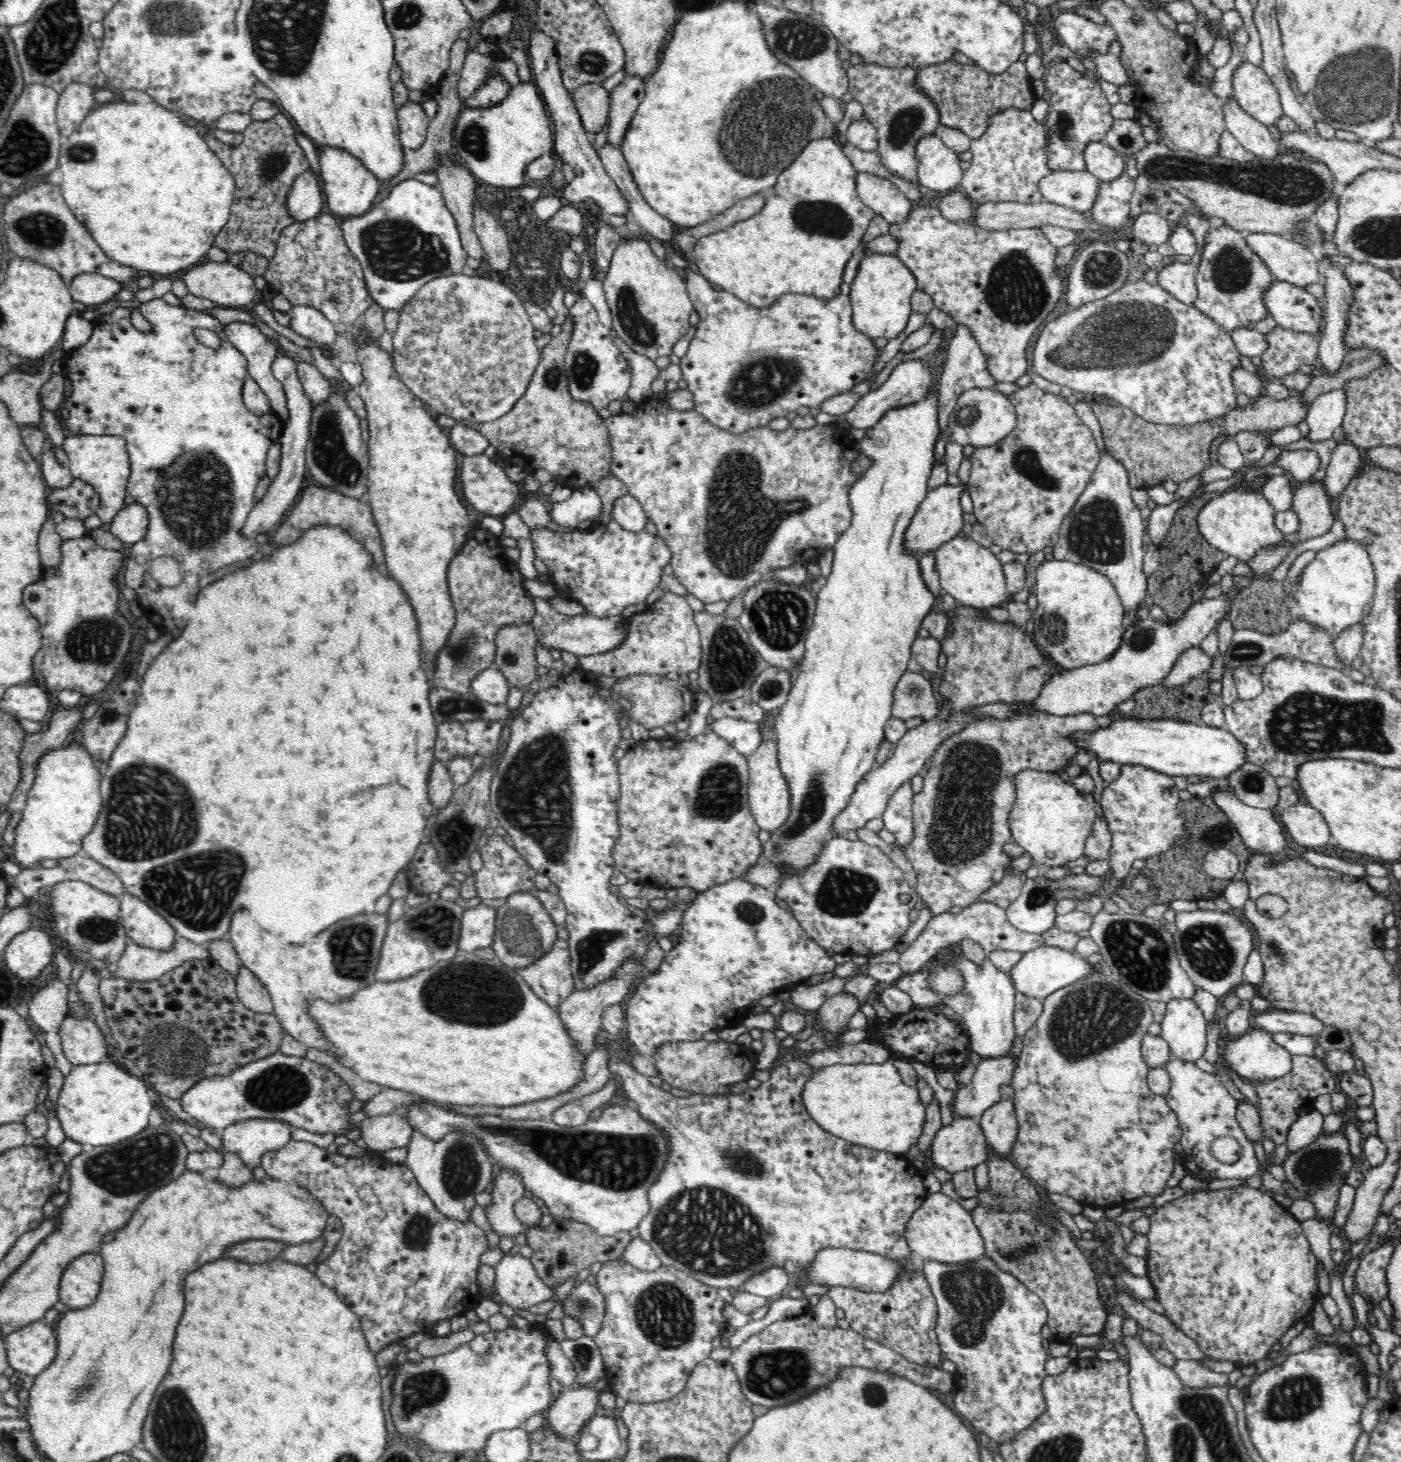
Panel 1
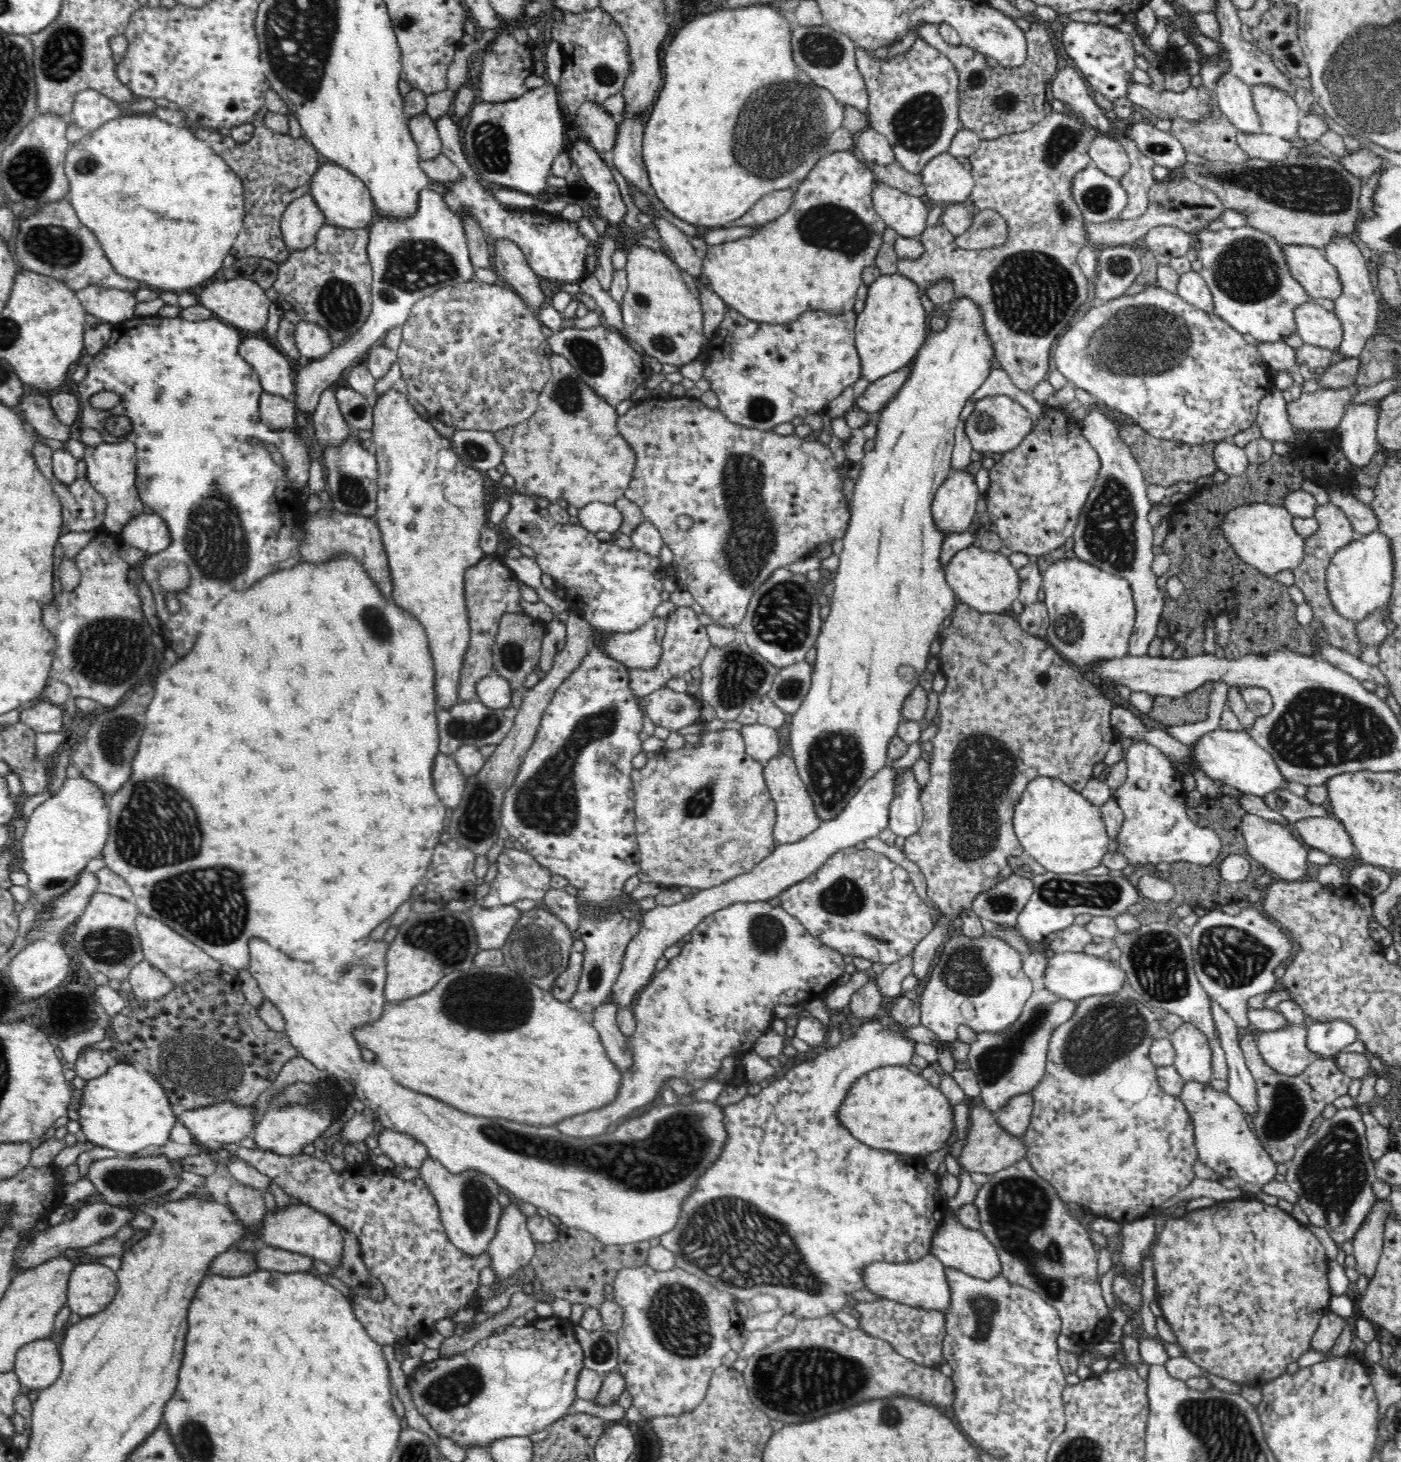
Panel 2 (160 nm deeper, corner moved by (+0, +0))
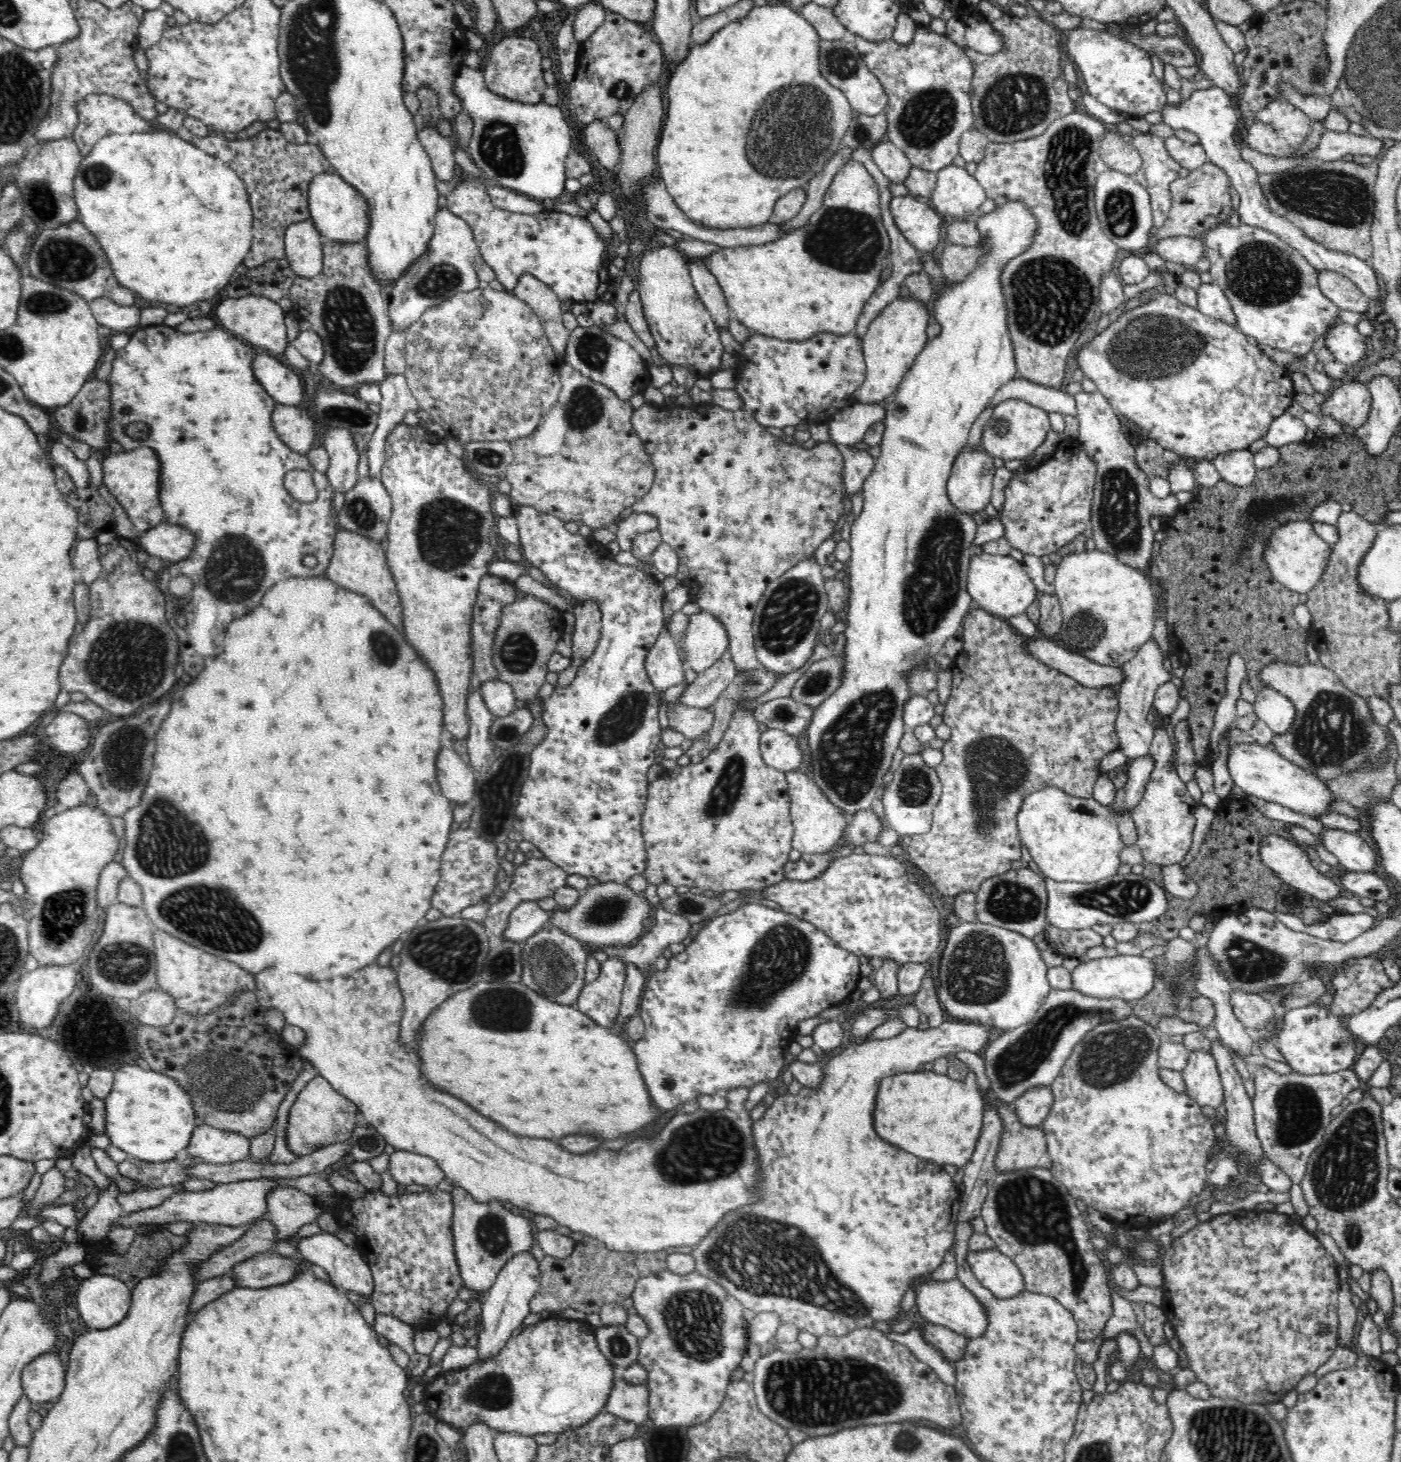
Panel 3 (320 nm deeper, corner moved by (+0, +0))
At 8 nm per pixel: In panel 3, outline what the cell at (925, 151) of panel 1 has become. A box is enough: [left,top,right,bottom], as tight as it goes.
[931,164,986,220]

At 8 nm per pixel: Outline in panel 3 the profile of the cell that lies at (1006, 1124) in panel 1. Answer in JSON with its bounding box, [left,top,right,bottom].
[1012,1085,1054,1127]

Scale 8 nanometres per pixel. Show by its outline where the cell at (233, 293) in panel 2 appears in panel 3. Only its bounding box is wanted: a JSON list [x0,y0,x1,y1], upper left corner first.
[216,293,290,356]

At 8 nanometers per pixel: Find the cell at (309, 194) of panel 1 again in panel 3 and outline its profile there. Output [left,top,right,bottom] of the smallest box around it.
[284,216,323,276]

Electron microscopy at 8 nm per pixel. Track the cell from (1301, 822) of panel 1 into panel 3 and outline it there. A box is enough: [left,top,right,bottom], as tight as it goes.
[1320,828,1378,872]

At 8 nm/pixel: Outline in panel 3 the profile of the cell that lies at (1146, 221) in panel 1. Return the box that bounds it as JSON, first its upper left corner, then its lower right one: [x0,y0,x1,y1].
[1156,236,1205,266]

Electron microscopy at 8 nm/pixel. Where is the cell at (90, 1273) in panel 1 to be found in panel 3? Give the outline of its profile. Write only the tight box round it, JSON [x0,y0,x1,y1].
[74,1276,131,1328]

